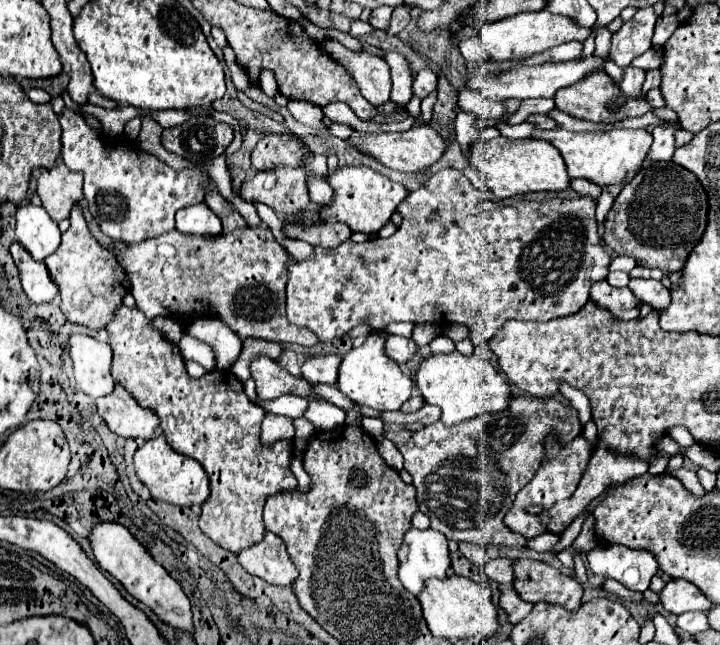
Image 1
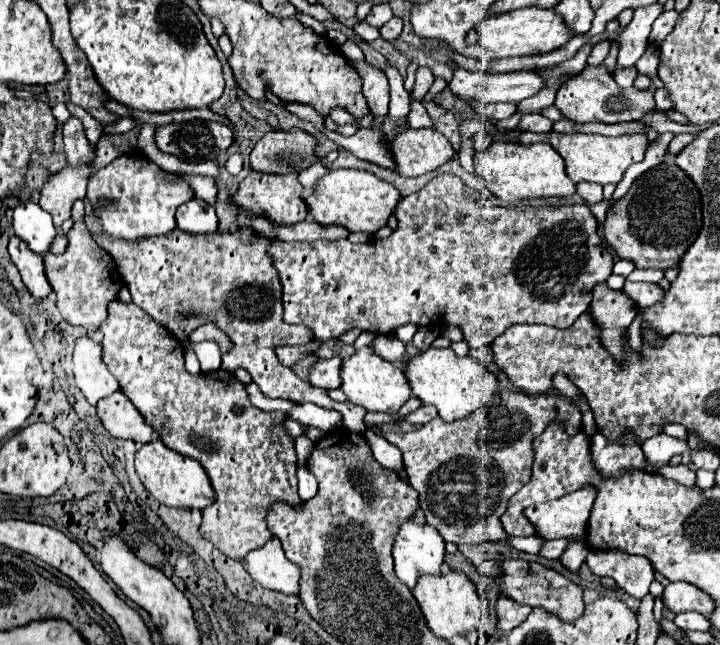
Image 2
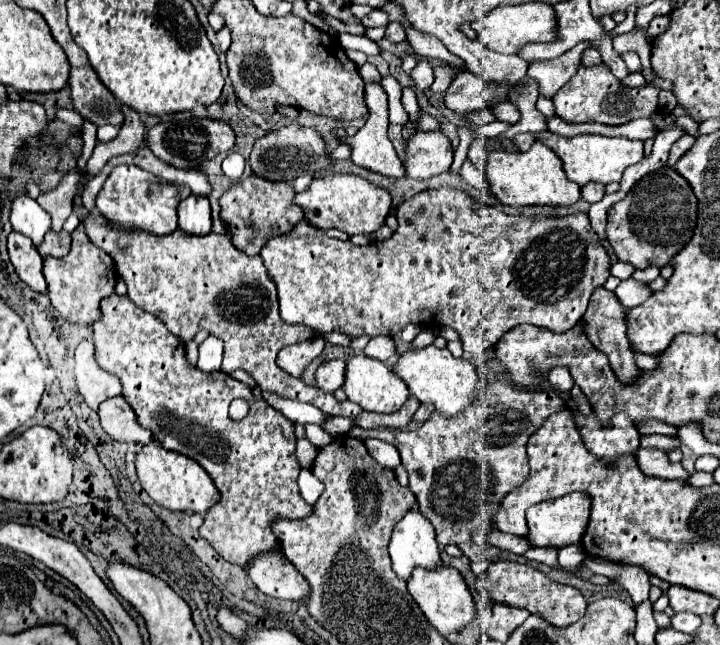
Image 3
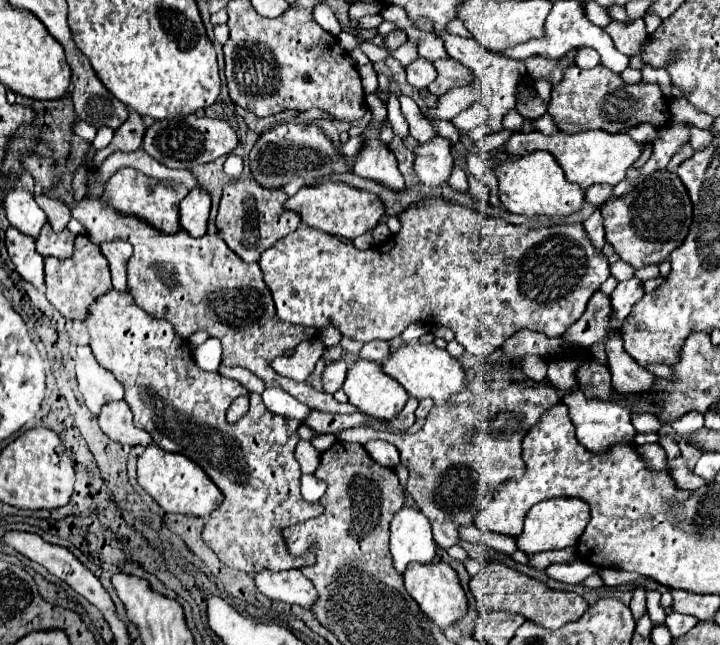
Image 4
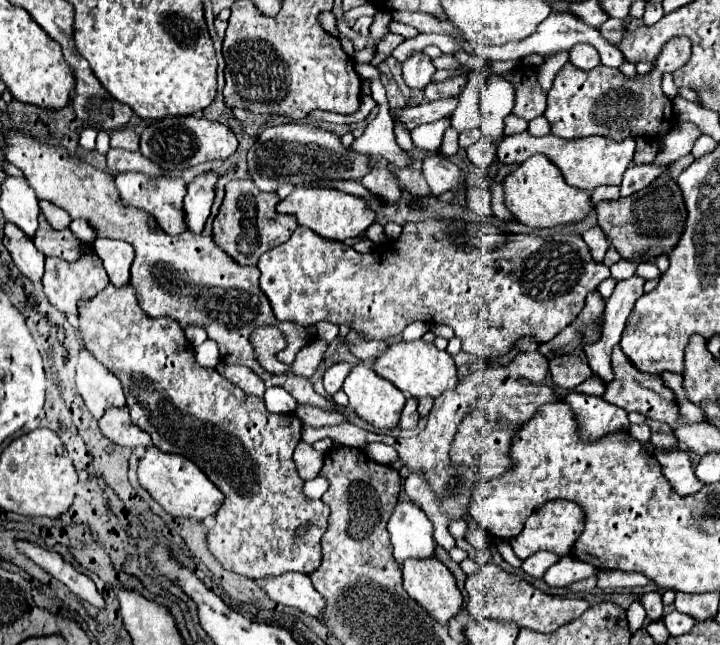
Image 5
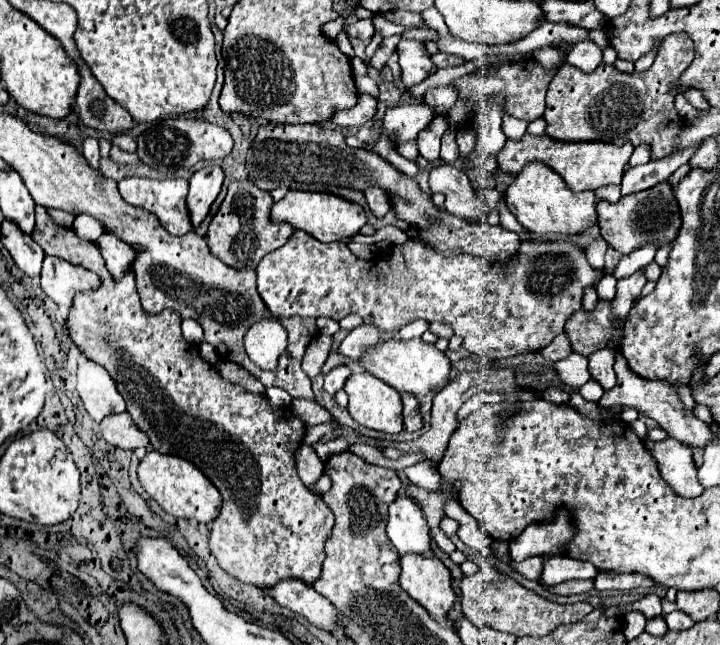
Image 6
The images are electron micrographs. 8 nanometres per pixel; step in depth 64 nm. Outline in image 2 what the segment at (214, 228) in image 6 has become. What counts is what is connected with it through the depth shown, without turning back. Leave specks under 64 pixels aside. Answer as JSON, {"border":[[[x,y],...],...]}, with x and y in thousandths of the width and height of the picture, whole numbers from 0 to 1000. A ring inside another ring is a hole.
{"border":[[[347,267],[333,285],[331,295],[319,304],[319,316],[328,319],[328,326],[339,326],[347,329],[353,335],[364,335],[372,338],[375,344],[381,344],[383,350],[403,350],[411,344],[419,344],[428,335],[425,316],[419,310],[419,288],[414,282],[414,270],[400,270],[400,273],[378,273],[378,270],[358,270],[358,267]]]}

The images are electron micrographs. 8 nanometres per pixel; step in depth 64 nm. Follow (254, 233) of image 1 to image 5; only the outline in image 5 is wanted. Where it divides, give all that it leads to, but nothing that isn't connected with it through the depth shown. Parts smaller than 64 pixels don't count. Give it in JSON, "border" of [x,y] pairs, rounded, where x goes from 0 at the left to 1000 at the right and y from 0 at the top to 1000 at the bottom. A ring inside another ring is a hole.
{"border":[[[6,202],[3,208],[3,236],[8,251],[31,264],[53,310],[67,310],[89,322],[100,338],[119,338],[133,353],[136,369],[164,369],[186,381],[189,400],[183,406],[181,437],[189,447],[192,468],[206,490],[239,490],[250,499],[253,509],[261,502],[281,505],[289,515],[289,524],[303,533],[308,561],[344,567],[367,589],[369,598],[394,602],[417,626],[433,626],[444,633],[456,629],[457,636],[464,637],[478,633],[442,614],[428,586],[401,578],[376,583],[353,558],[344,521],[358,505],[378,502],[394,515],[399,538],[385,547],[386,558],[393,563],[406,563],[428,527],[439,524],[439,509],[433,505],[383,496],[372,462],[361,453],[361,419],[356,412],[339,416],[325,409],[319,397],[311,397],[311,391],[294,378],[294,366],[267,363],[264,357],[247,366],[231,363],[206,329],[169,316],[167,301],[158,288],[158,276],[153,270],[133,264],[106,239],[97,239],[89,226],[56,220],[44,208],[28,202]]]}

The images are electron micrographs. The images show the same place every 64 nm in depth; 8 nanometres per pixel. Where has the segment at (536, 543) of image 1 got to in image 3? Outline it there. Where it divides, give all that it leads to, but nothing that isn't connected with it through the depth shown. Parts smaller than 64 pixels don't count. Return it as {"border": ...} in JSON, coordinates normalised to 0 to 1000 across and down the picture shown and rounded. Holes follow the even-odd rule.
{"border":[[[694,823],[678,825],[675,828],[675,839],[681,845],[711,856],[711,859],[725,859],[725,856],[736,853],[733,843],[728,843],[728,834],[719,834],[719,831],[713,828]]]}

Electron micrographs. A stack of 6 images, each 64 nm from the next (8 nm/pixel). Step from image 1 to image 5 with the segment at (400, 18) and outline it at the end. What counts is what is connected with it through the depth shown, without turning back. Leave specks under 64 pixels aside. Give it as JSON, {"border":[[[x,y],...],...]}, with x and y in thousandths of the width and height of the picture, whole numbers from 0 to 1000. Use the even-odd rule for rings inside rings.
{"border":[[[539,53],[539,56],[533,56],[533,59],[525,65],[525,78],[522,78],[522,87],[519,87],[519,93],[517,93],[517,102],[531,99],[531,96],[544,84],[544,78],[547,78],[556,65],[561,65],[561,59],[558,59],[556,53]]]}

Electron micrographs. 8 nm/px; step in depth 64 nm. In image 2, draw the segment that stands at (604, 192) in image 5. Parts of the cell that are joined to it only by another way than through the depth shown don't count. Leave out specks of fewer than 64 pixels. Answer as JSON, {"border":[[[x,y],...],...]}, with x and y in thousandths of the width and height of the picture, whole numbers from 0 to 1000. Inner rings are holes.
{"border":[[[800,285],[803,301],[817,313],[817,316],[828,316],[833,313],[836,304],[836,288],[833,285]]]}

